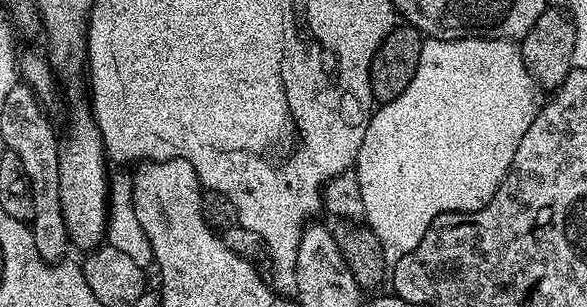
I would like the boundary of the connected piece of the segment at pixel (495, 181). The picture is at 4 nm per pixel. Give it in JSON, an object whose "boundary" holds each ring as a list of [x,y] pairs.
{"boundary":[[[426,37],[424,41],[421,51],[417,54],[417,62],[415,58],[409,86],[397,98],[378,105],[374,109],[355,163],[359,189],[363,192],[364,221],[382,242],[384,258],[389,266],[397,263],[408,252],[416,248],[423,232],[427,232],[431,220],[437,215],[482,210],[493,199],[499,184],[511,168],[511,160],[515,160],[515,148],[519,148],[519,140],[523,140],[523,132],[527,132],[527,128],[531,128],[539,109],[539,101],[537,102],[539,87],[529,75],[529,69],[525,67],[525,58],[521,55],[520,45],[516,41],[503,38],[431,37]]]}

